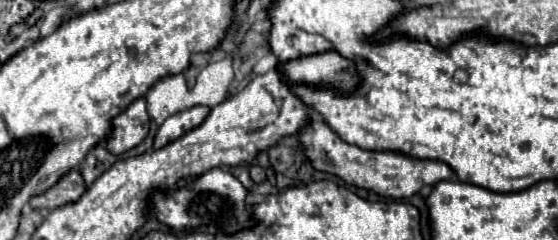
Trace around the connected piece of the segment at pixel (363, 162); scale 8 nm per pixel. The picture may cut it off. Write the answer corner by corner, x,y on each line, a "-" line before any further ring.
321,115
313,117
313,123
301,131
299,141
315,169
337,175
349,185
375,191
377,195
383,195
389,199
409,199
415,193
419,193
421,187
425,185
437,185
439,181
455,177
453,169
443,161
411,159
407,155
393,153
393,151
367,151
357,145
351,145
343,141
337,133
333,133

